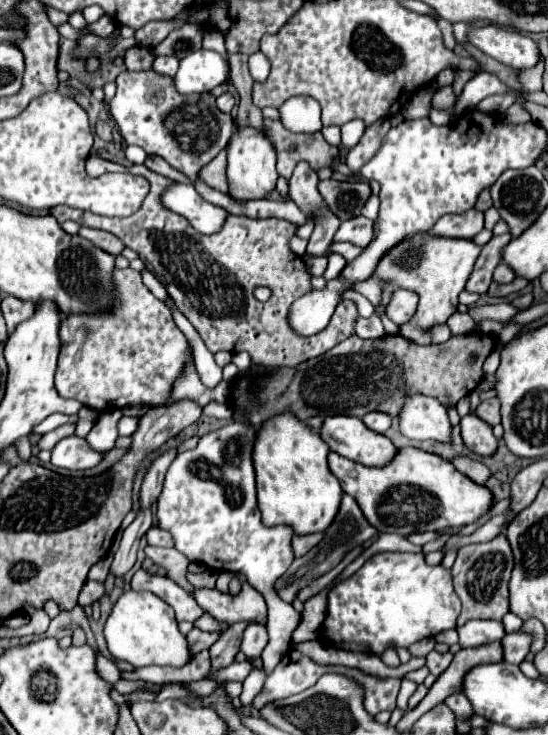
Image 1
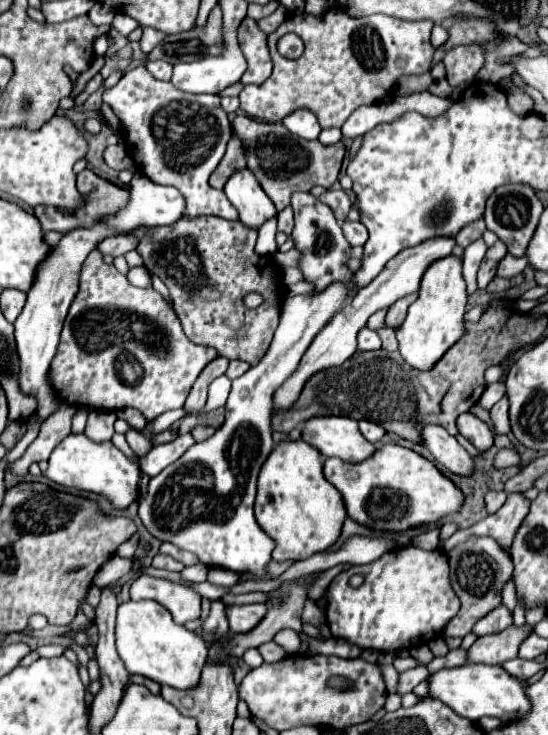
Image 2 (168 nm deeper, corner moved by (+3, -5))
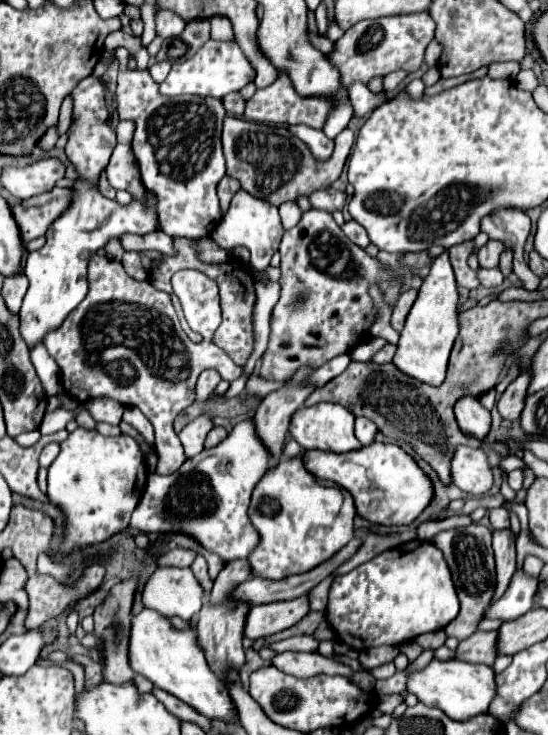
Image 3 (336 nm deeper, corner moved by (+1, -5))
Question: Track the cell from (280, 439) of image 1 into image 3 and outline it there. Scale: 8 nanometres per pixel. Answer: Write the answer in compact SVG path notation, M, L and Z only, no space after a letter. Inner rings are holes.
M300 457L280 461L270 469L252 491L248 517L260 535L258 545L248 555L250 573L268 581L282 581L290 575L318 567L338 553L354 537L352 495L310 475Z

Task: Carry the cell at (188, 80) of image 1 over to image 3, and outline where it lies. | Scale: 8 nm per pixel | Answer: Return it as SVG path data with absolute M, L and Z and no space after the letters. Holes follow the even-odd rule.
M206 41L202 49L190 57L184 63L174 63L172 71L168 73L168 79L160 85L160 93L168 97L176 95L200 95L200 97L216 97L222 99L228 93L240 91L248 83L254 81L254 67L238 47L238 43L218 43L218 41Z

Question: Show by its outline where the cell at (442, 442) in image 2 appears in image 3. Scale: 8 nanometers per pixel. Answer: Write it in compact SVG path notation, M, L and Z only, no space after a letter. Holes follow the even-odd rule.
M458 447L452 459L452 483L470 495L484 495L492 489L494 477L482 449Z

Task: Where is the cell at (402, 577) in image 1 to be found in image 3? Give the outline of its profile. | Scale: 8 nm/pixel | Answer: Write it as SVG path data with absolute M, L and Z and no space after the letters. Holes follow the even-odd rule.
M414 539L376 555L374 559L352 569L346 575L336 577L330 587L326 619L334 627L340 641L360 651L382 643L400 645L422 633L444 629L458 615L458 609L458 595L442 551L438 551L438 547L434 547L430 541Z

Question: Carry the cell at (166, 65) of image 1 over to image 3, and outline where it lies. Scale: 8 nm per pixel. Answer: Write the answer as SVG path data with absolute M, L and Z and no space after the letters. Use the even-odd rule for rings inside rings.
M166 61L154 63L152 67L148 67L148 71L150 71L150 75L152 75L158 83L162 83L162 81L168 77L168 73L170 73L170 63L166 63Z

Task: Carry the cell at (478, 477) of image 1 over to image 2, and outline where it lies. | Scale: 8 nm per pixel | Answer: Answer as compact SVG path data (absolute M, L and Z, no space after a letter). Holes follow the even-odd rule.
M489 490L485 495L486 509L489 514L495 513L502 507L507 499L504 491Z

